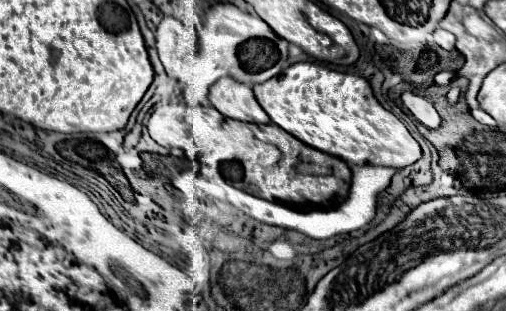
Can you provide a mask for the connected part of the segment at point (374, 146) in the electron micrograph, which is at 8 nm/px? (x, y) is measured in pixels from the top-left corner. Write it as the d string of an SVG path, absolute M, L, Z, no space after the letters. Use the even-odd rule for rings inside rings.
M299 62L281 71L277 77L255 85L253 91L275 125L295 135L305 145L347 163L401 169L421 157L419 143L393 113L379 105L371 85L363 77L331 71L313 62Z

